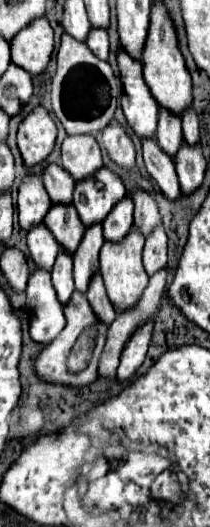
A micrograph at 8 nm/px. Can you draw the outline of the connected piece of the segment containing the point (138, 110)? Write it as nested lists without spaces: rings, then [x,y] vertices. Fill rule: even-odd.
[[[117,49],[119,77],[123,83],[121,107],[127,117],[127,123],[135,129],[139,137],[155,137],[159,107],[155,97],[151,97],[143,81],[143,65],[133,59],[125,49]]]

